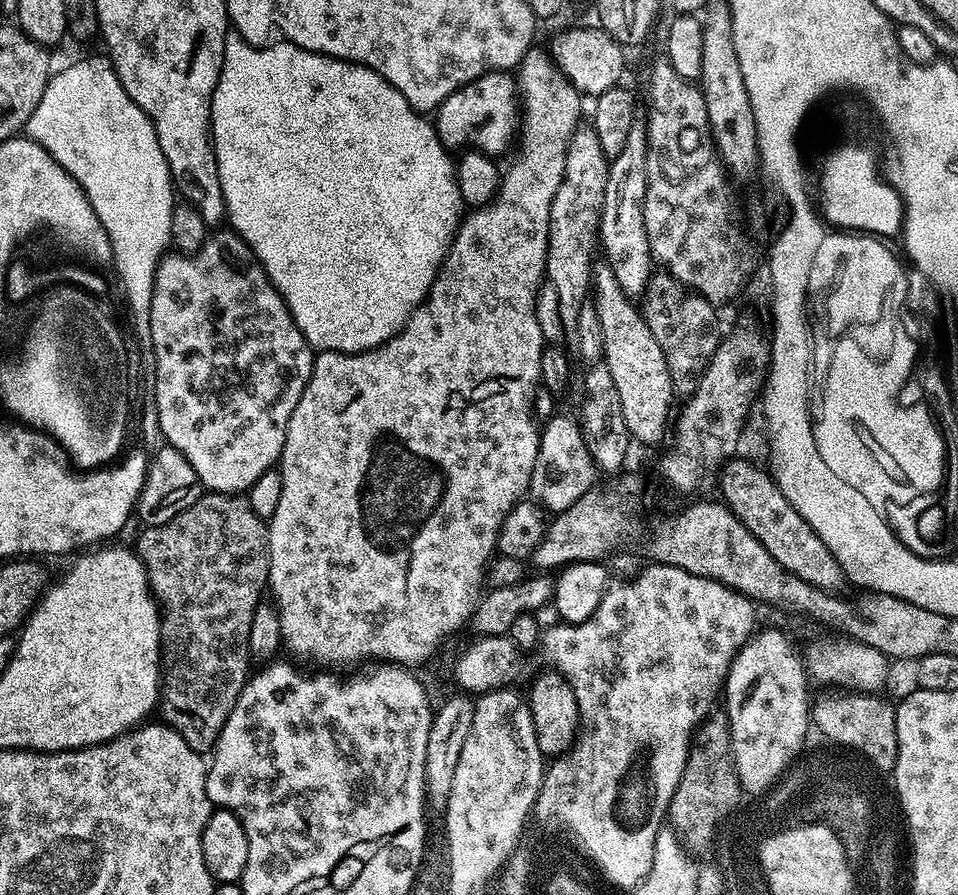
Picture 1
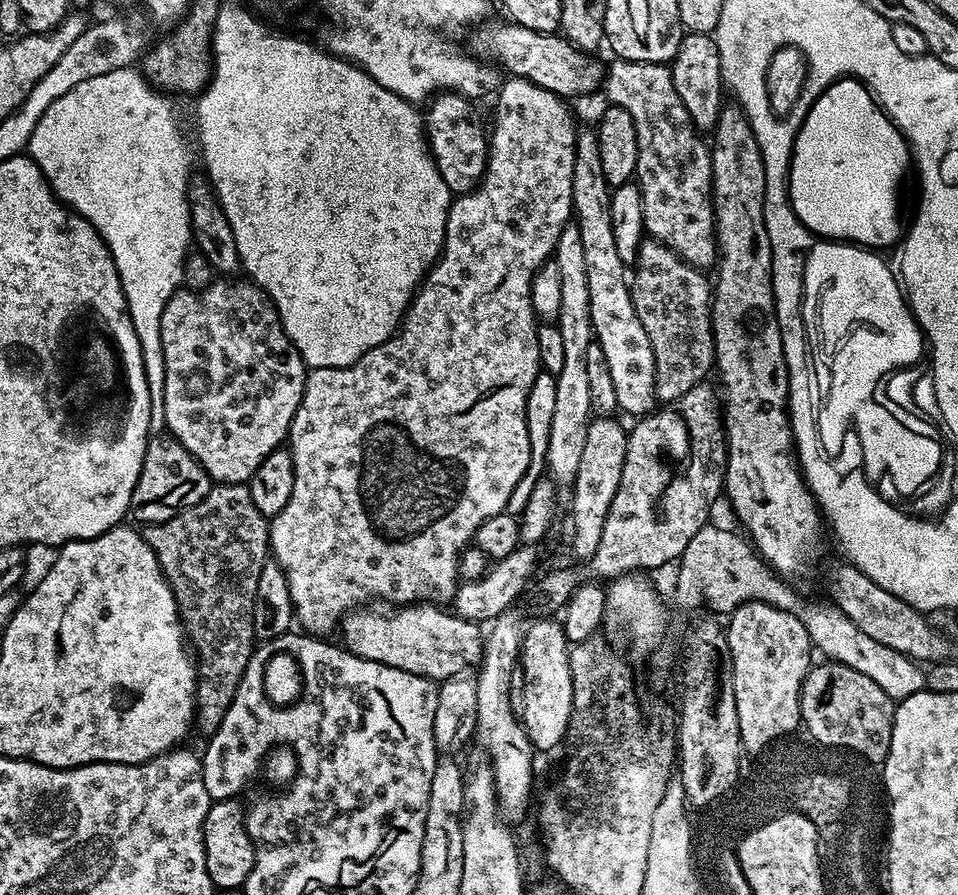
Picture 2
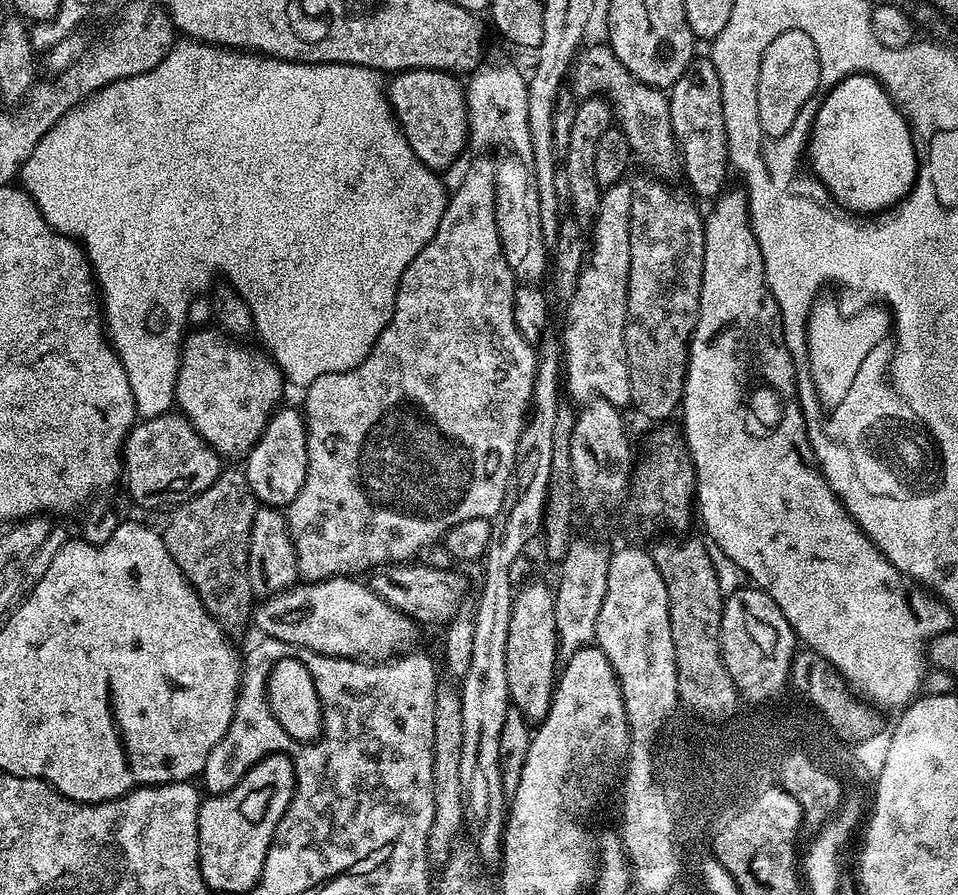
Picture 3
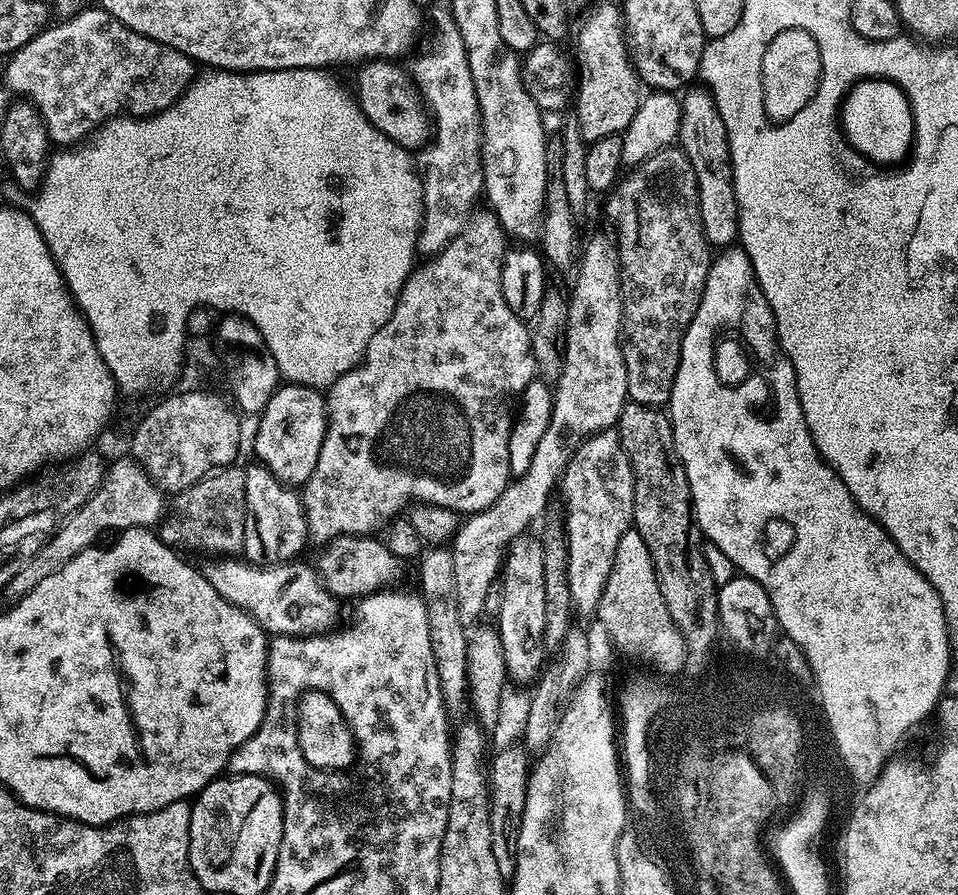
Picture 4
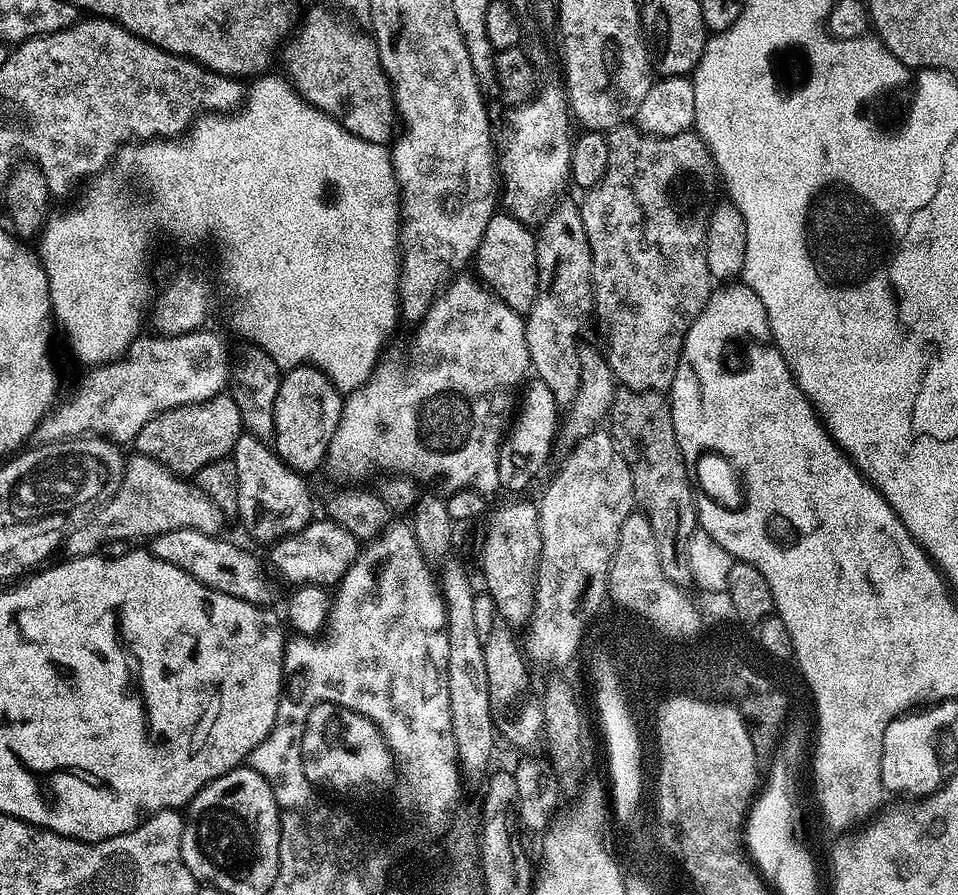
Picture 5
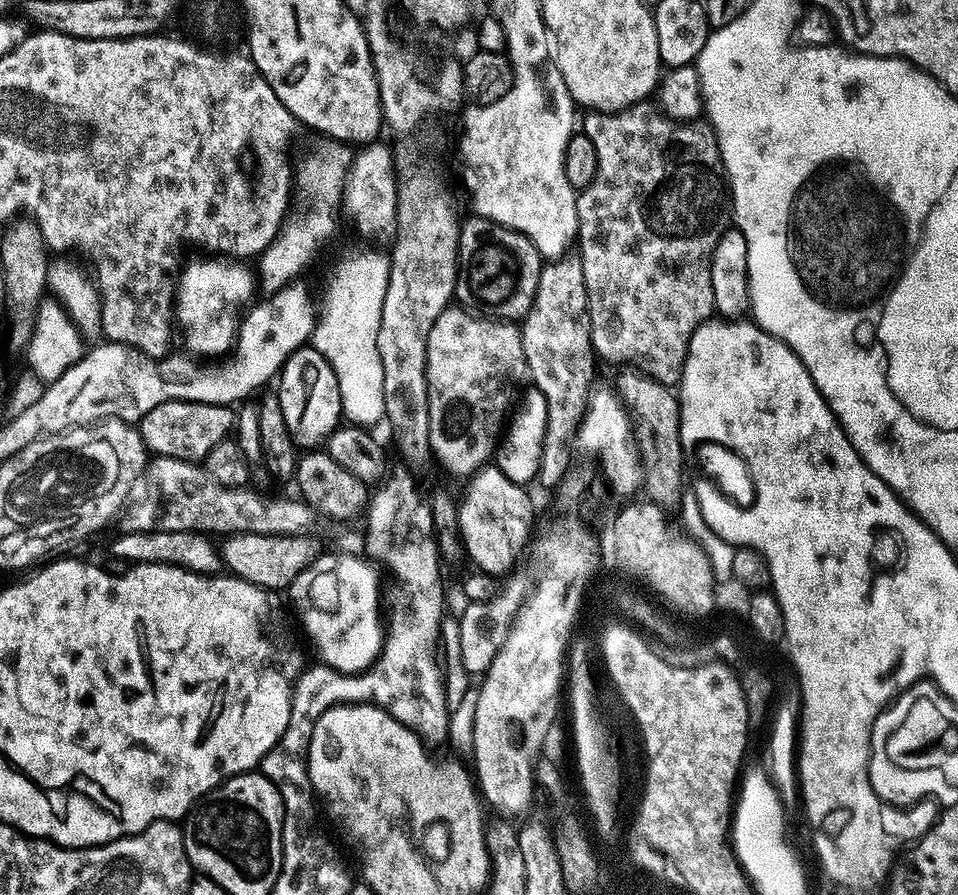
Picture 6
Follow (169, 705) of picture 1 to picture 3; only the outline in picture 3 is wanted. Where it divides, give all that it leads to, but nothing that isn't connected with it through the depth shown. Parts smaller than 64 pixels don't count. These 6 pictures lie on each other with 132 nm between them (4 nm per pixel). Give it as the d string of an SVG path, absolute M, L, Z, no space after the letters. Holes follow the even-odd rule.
M224 470L209 488L202 490L202 494L190 498L185 504L175 505L167 513L169 516L164 528L159 529L170 558L174 558L178 570L188 580L189 586L196 591L209 616L213 616L225 630L244 628L254 616L254 597L248 581L248 547L250 526L254 522L257 507L257 498L250 490L250 482L244 477L243 471Z

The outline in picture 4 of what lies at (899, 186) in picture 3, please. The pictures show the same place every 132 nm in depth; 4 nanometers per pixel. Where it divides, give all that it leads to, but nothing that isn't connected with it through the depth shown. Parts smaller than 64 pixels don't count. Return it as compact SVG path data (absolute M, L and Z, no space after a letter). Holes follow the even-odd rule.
M865 78L857 81L849 89L841 103L838 122L847 140L862 155L878 164L894 166L902 158L907 159L911 153L915 124L908 96L899 85L883 78Z

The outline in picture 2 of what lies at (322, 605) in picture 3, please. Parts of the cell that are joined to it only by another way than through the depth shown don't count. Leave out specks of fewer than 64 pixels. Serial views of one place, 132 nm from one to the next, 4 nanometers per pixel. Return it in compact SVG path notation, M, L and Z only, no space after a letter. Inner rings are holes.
M417 602L395 610L384 610L388 612L353 610L342 621L343 647L364 660L394 666L433 682L475 669L484 658L481 625L440 608L443 607L432 602Z

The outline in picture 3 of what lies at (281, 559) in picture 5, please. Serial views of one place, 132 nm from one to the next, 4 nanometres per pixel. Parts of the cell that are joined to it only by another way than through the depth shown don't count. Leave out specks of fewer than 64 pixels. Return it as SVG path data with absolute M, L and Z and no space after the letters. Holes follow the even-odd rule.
M405 562L402 564L386 564L371 573L366 583L378 598L382 598L390 606L394 606L403 616L408 616L417 625L447 625L454 617L461 615L464 604L464 591L468 584L459 570L431 569L421 562Z

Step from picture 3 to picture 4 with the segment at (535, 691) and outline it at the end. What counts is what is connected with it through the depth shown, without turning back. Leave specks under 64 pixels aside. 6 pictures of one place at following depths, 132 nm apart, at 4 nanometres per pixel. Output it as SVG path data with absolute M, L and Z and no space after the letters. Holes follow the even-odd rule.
M535 535L517 536L508 547L502 565L502 583L498 591L500 594L498 631L508 671L507 679L516 686L528 683L531 685L546 664L543 630L546 591L543 590L542 546Z

